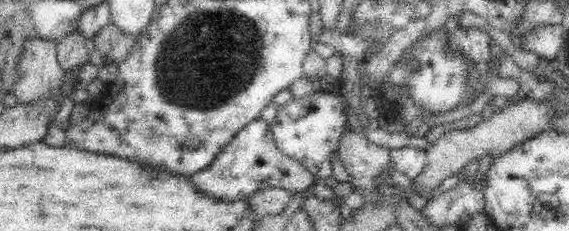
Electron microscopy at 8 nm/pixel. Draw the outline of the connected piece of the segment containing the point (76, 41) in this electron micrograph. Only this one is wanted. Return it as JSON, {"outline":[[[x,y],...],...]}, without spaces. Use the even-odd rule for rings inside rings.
{"outline":[[[74,30],[67,33],[56,43],[57,60],[66,73],[88,62],[89,40],[80,32]]]}

